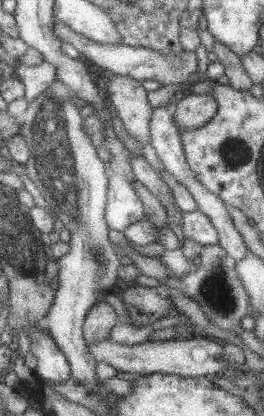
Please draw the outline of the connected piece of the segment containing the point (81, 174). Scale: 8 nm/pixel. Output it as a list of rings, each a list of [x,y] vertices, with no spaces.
[[[52,81],[47,91],[39,93],[27,105],[21,116],[18,134],[29,149],[29,159],[24,164],[27,178],[70,235],[69,251],[56,260],[58,287],[52,307],[39,323],[49,329],[49,335],[65,356],[70,377],[74,377],[81,387],[86,387],[89,393],[96,393],[96,390],[101,390],[95,374],[97,362],[87,351],[82,323],[93,302],[108,292],[114,292],[120,256],[115,254],[107,238],[104,209],[108,180],[104,163],[99,160],[95,146],[83,132],[83,118],[77,112],[79,108],[68,102],[73,98],[74,93],[66,85]]]

